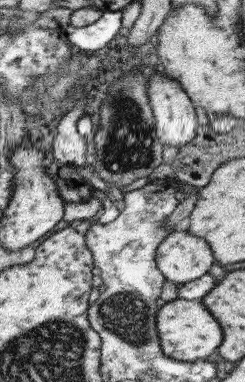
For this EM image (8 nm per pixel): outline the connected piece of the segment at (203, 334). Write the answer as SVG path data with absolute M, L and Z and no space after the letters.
M175 299L157 308L155 329L161 353L176 361L193 362L207 358L221 344L221 328L201 302Z

